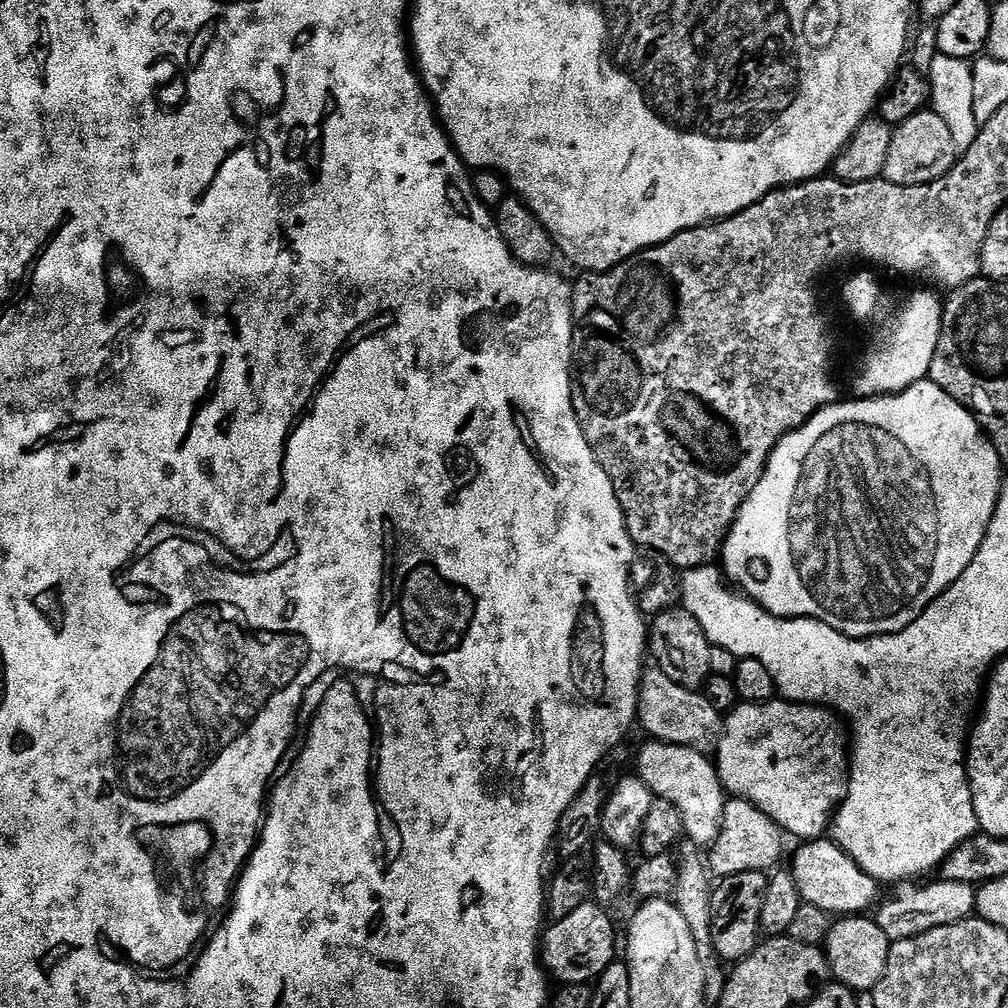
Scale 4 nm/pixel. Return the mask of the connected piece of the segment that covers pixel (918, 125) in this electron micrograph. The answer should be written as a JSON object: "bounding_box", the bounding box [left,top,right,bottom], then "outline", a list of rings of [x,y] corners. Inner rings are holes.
{"bounding_box":[883,108,960,186],"outline":[[[927,108],[895,125],[883,179],[902,186],[930,184],[948,175],[959,157],[960,147],[953,128],[933,109]]]}

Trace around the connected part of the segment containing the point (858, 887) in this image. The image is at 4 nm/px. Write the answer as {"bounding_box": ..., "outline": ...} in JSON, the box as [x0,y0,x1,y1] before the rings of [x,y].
{"bounding_box":[790,838,878,918],"outline":[[[821,838],[801,843],[799,847],[790,871],[798,882],[803,903],[818,906],[818,910],[826,910],[840,918],[867,913],[867,908],[871,909],[877,903],[878,881],[866,870],[862,870],[858,862],[854,862],[854,858],[850,858],[850,854],[846,854],[839,844],[831,839]]]}

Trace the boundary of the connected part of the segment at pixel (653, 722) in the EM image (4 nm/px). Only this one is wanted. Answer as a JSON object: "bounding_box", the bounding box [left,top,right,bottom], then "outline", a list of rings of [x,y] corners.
{"bounding_box":[638,671,722,748],"outline":[[[645,671],[640,685],[638,720],[641,725],[644,723],[645,730],[649,732],[647,735],[667,744],[681,744],[687,748],[711,745],[722,728],[722,714],[716,709],[715,703],[703,691],[682,686],[671,680],[667,671],[660,671]]]}

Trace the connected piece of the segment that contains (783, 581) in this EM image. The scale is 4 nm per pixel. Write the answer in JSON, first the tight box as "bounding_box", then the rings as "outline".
{"bounding_box":[722,378,1005,640],"outline":[[[931,378],[922,379],[890,396],[855,399],[818,410],[801,428],[787,432],[780,439],[764,467],[758,486],[754,486],[740,507],[732,529],[724,539],[722,571],[743,595],[761,604],[775,616],[803,616],[809,620],[820,620],[842,634],[865,640],[868,636],[891,636],[913,624],[928,609],[930,602],[937,600],[964,573],[966,566],[970,566],[988,534],[994,510],[1000,501],[1000,483],[1004,480],[1005,465],[1001,461],[1000,452],[988,439],[988,433],[975,415],[946,390],[938,387]]]}

